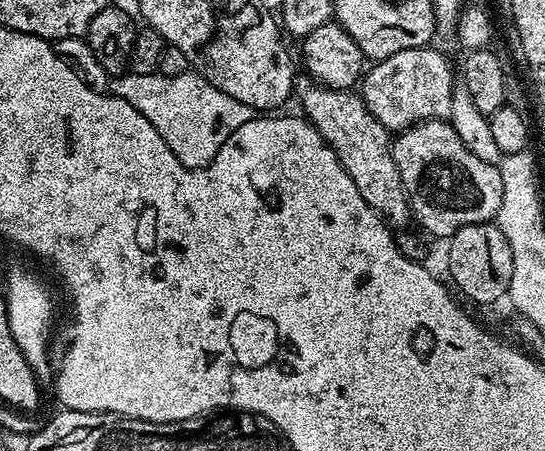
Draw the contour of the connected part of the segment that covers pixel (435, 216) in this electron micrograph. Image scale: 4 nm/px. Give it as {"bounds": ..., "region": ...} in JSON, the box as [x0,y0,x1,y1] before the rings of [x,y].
{"bounds":[392,120,502,239],"region":[[[447,120],[442,121],[421,121],[420,124],[412,126],[410,129],[403,130],[399,134],[400,138],[392,141],[392,154],[394,155],[394,163],[398,163],[398,175],[402,175],[402,183],[404,190],[408,196],[408,203],[412,207],[412,216],[428,233],[433,233],[436,237],[447,239],[453,233],[457,233],[462,227],[473,225],[474,223],[486,223],[492,221],[496,216],[496,212],[502,206],[502,175],[499,174],[497,166],[490,163],[482,163],[482,159],[478,159],[478,155],[474,155],[470,151],[470,147],[466,147],[466,143],[462,143],[462,139],[458,139],[458,131],[454,131],[454,127]]]}

